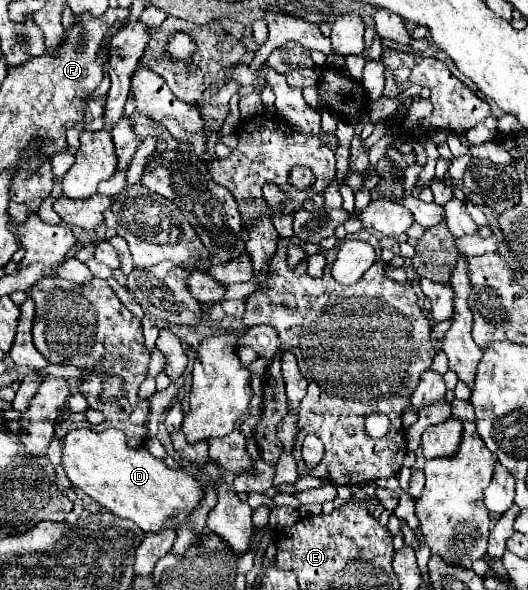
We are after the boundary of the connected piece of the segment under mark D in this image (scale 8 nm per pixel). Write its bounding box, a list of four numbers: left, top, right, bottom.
[61,430,203,532]

